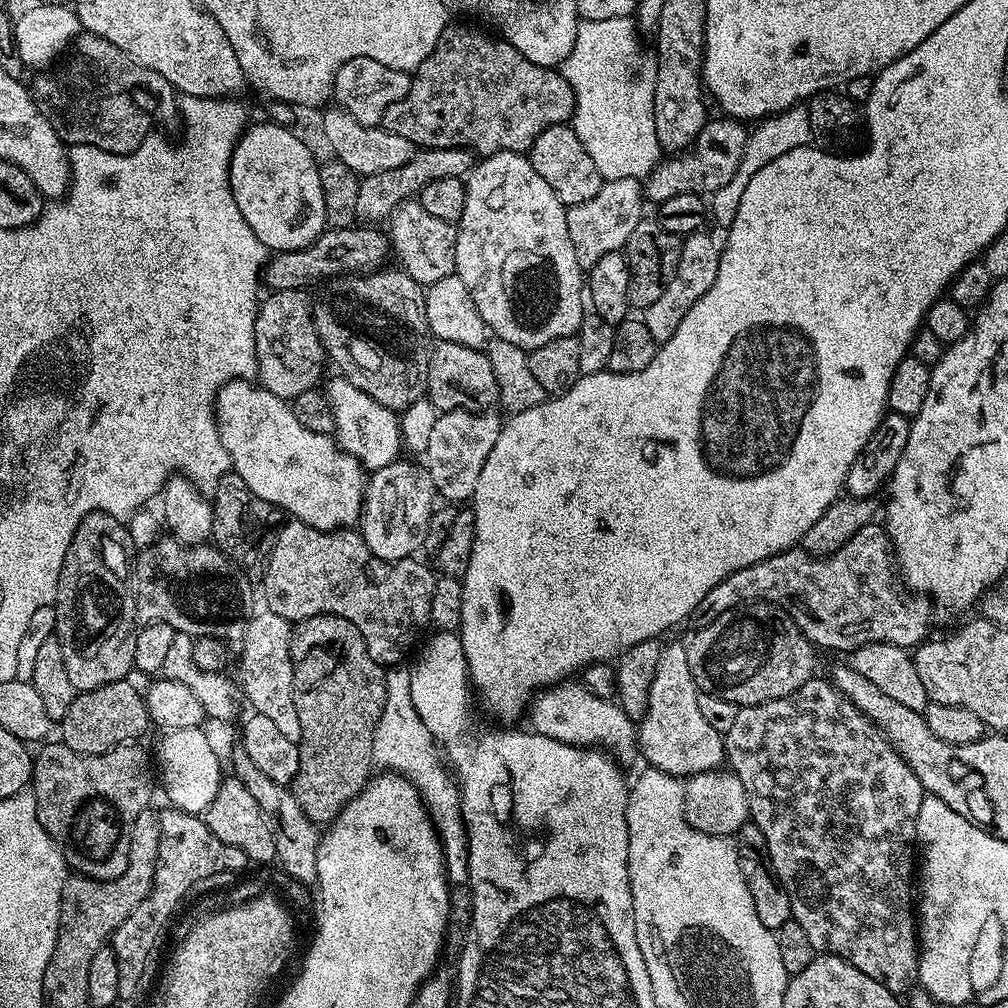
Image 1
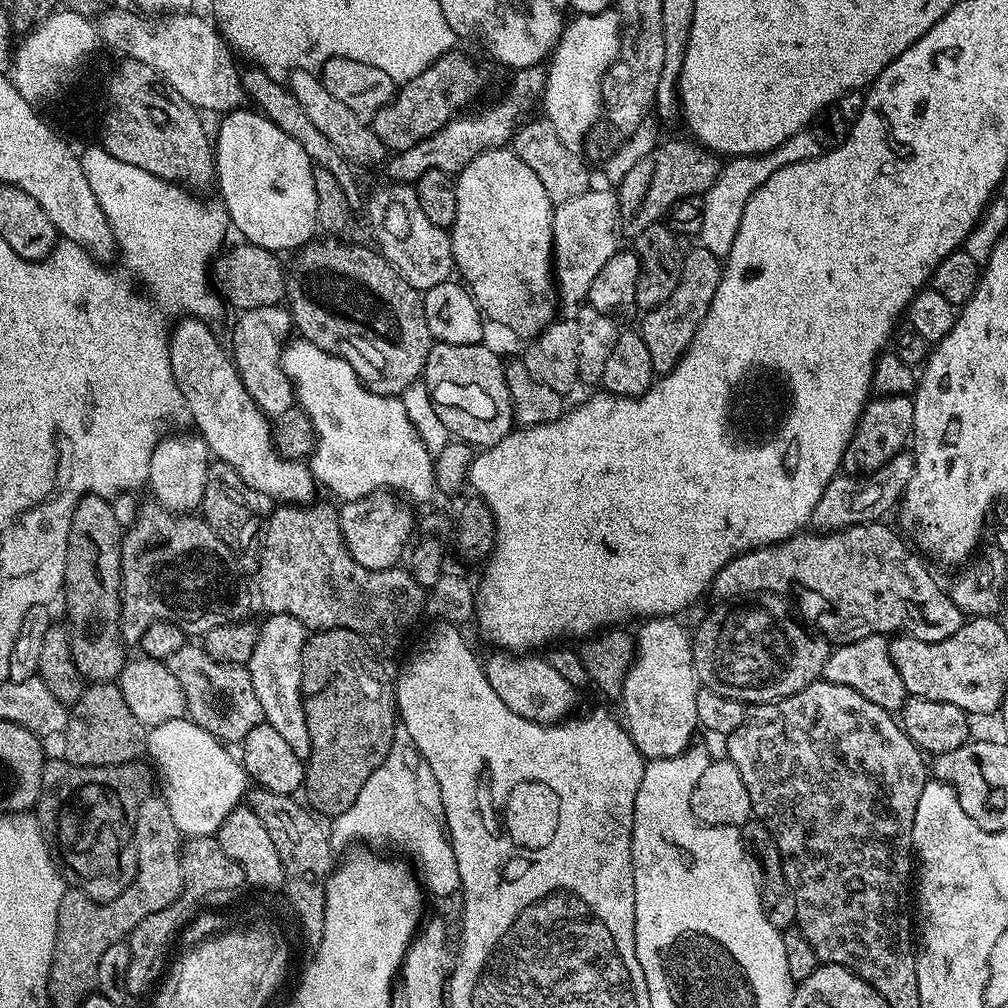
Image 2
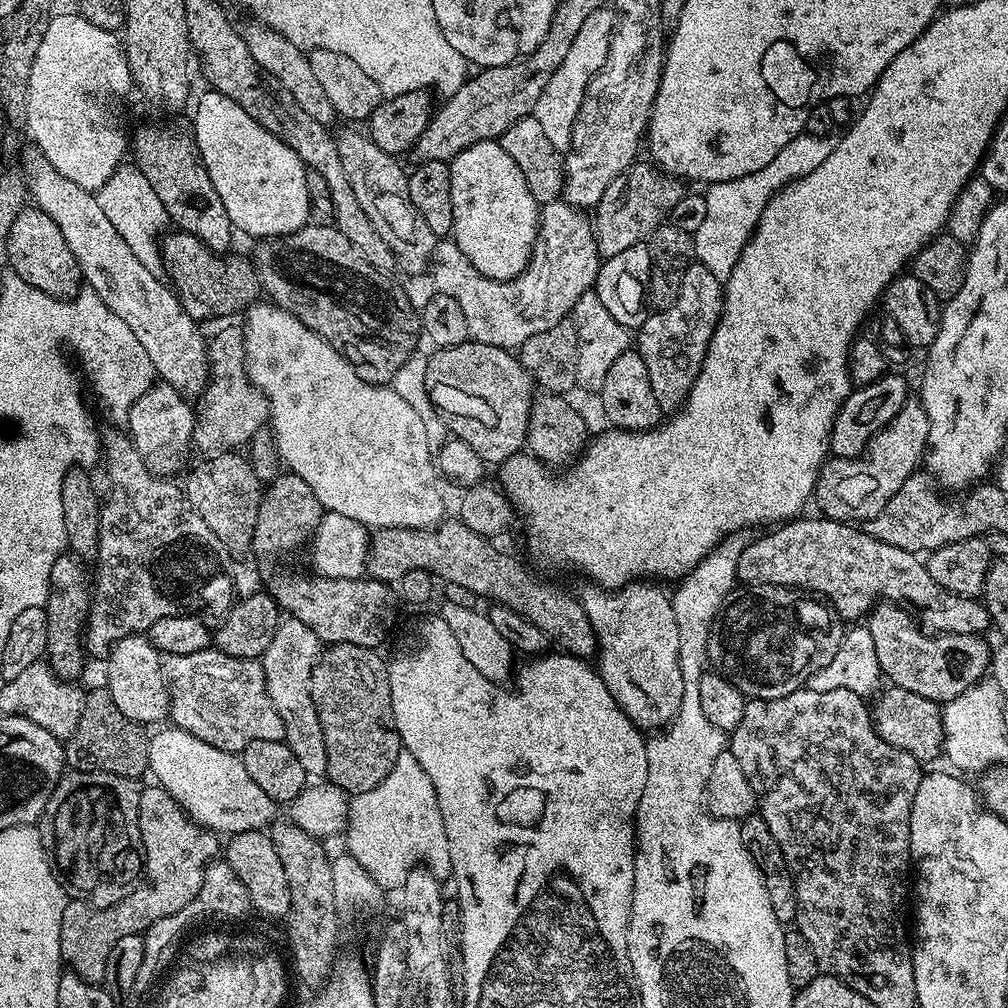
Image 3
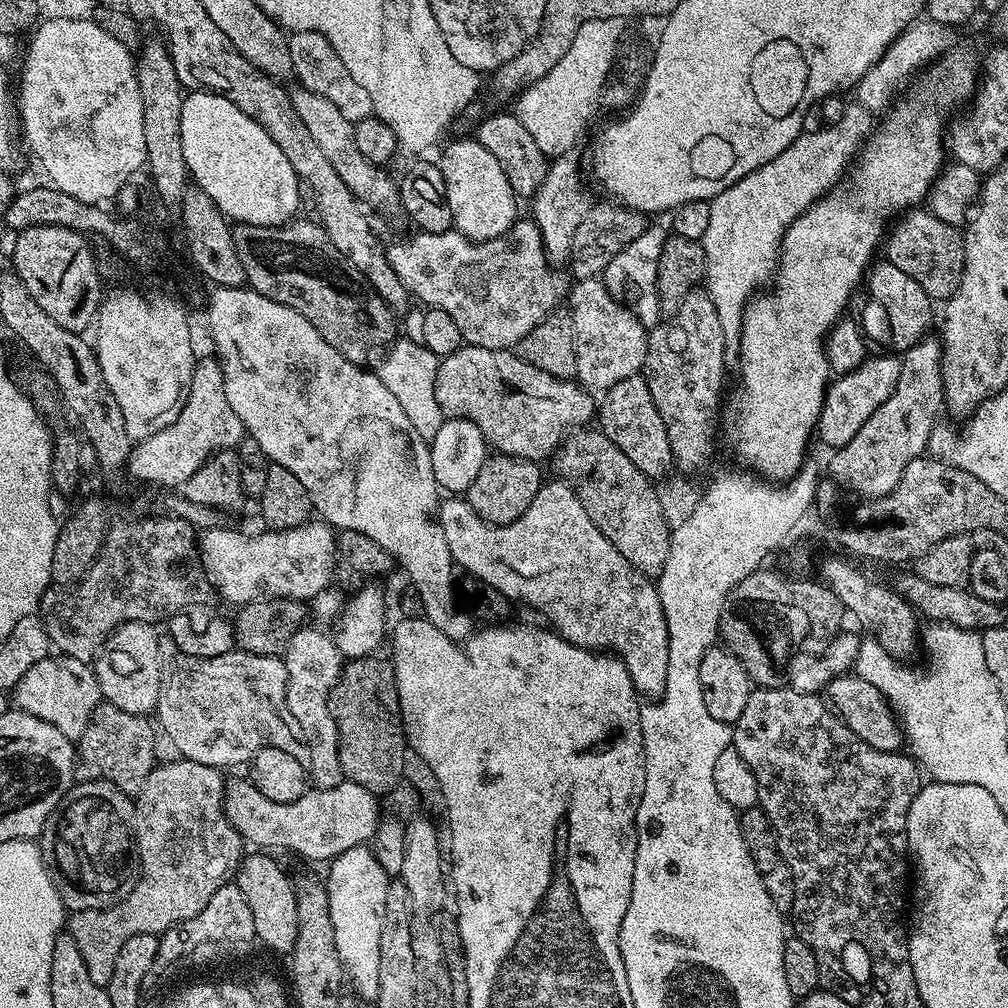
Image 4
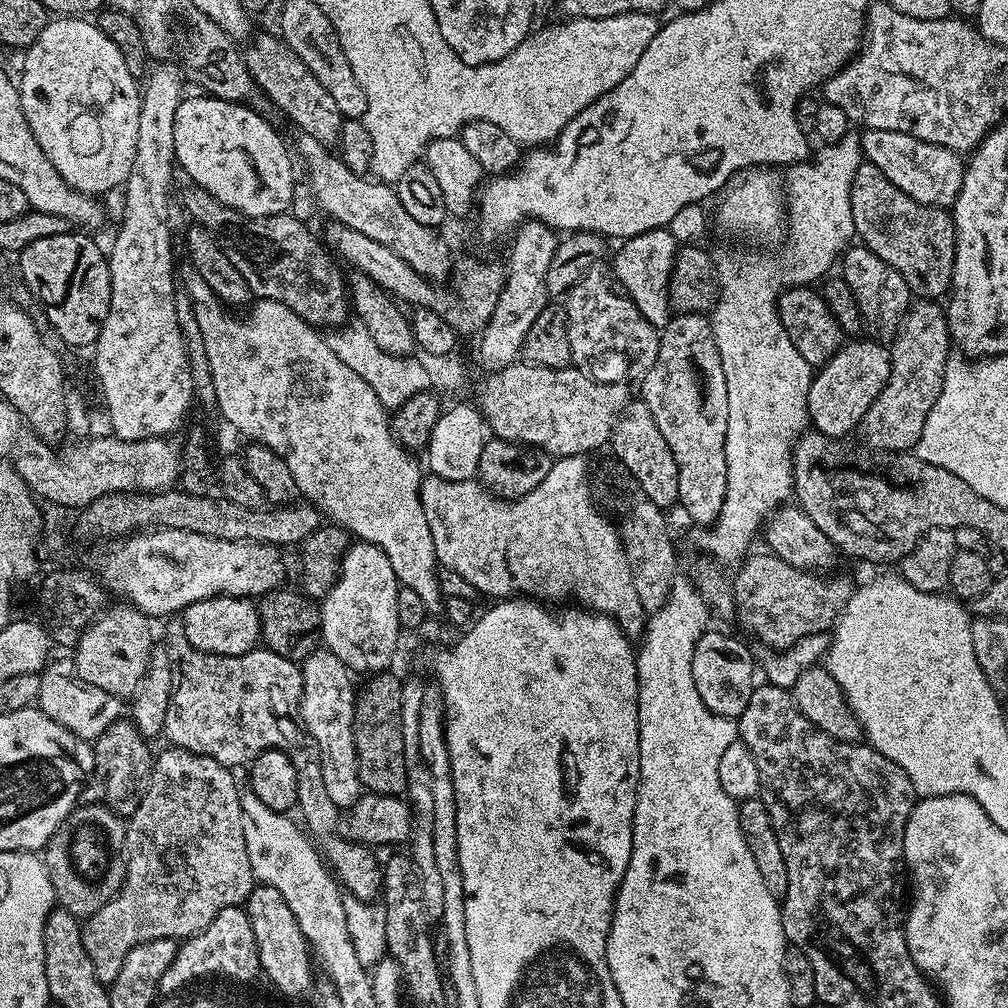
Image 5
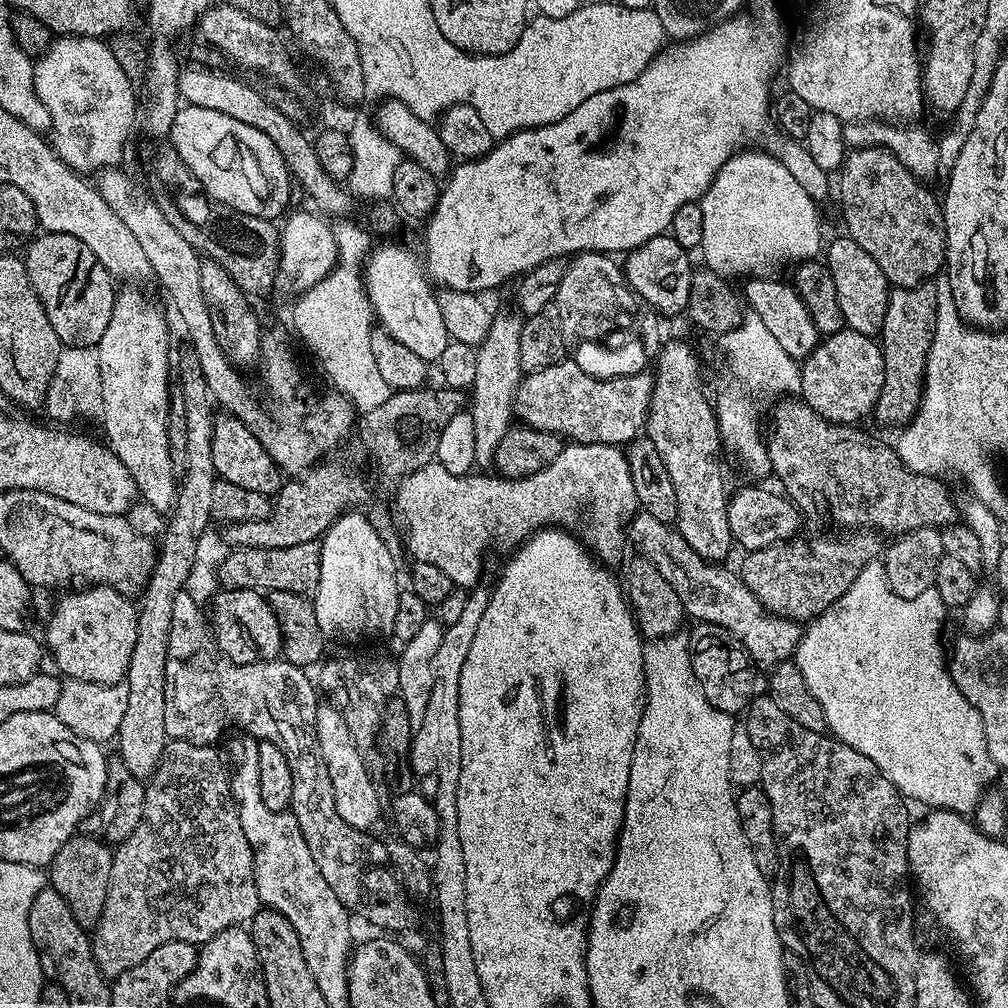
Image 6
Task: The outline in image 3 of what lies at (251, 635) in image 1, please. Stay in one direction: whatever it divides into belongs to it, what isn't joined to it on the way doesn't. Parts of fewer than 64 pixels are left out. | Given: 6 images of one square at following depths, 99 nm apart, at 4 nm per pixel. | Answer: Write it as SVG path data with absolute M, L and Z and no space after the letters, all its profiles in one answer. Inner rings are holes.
M284 618L281 619L278 630L274 630L274 639L270 646L266 646L262 657L270 702L274 702L274 710L282 714L286 743L290 750L294 750L302 770L306 770L309 778L323 777L328 771L326 738L322 738L322 722L318 722L312 697L312 671L321 655L322 641L318 634L314 634L310 626L302 626L302 622Z

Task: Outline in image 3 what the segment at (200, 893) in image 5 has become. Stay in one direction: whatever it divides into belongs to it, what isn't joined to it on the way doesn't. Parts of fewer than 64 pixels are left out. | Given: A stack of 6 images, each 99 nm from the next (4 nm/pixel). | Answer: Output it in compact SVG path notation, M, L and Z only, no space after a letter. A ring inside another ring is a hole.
M159 786L145 787L141 791L138 826L142 872L146 880L148 876L148 884L133 887L122 902L109 908L92 908L81 900L69 899L62 910L60 959L74 974L78 974L78 978L91 984L103 985L106 958L110 958L114 942L127 938L129 934L142 934L154 926L158 918L178 914L178 910L182 910L198 894L203 886L204 872L222 852L221 837L189 819L183 806Z

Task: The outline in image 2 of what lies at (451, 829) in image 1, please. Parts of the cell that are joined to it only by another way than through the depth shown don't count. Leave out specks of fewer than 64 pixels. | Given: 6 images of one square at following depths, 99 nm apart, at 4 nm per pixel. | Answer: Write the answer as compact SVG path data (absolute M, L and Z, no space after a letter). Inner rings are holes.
M407 738L393 741L382 766L366 778L366 786L362 786L358 798L354 798L354 806L331 817L328 841L333 850L340 850L355 840L376 850L388 847L409 852L416 859L415 871L423 887L431 895L433 892L436 896L452 896L461 891L458 862L454 858L452 841L448 839L438 778L434 778L434 770L430 770L426 758L422 758Z

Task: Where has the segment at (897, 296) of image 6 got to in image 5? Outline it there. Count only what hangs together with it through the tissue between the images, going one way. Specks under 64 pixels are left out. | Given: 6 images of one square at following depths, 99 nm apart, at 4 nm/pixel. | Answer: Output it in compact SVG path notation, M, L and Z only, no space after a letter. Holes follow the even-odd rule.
M932 298L917 299L900 321L896 341L890 344L890 378L860 423L859 435L864 435L870 447L881 448L884 454L904 454L915 449L922 426L926 426L926 414L938 402L950 355L950 337L945 309L936 304L939 303Z

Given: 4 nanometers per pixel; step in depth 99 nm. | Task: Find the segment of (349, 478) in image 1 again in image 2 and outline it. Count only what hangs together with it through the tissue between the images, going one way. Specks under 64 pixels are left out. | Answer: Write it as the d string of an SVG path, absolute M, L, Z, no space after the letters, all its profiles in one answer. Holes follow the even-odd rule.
M184 318L176 329L171 329L168 338L170 354L170 370L174 374L174 382L184 399L187 415L192 415L196 423L195 431L206 442L209 453L216 460L226 462L226 466L234 466L238 470L238 478L246 482L246 486L254 486L262 494L266 494L273 502L285 504L307 504L318 491L311 467L303 459L282 456L276 448L274 428L269 417L250 398L246 386L236 370L235 363L227 351L220 349L220 340L212 333L213 328L207 321L195 318Z

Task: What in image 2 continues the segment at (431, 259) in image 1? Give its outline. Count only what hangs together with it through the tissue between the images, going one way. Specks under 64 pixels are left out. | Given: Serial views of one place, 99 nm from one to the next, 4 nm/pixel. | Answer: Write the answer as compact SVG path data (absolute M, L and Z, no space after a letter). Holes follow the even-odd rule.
M384 182L372 192L368 200L368 220L376 235L375 247L381 256L395 266L402 279L423 294L450 279L454 272L452 237L449 229L434 226L418 202L418 194L411 184Z

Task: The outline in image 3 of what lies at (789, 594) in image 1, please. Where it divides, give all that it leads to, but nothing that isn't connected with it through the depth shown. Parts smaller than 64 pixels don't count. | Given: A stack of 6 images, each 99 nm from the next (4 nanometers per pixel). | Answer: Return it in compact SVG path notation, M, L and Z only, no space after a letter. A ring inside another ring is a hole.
M793 518L765 531L768 532L765 536L745 543L736 567L737 581L743 582L745 585L773 584L815 594L827 601L832 611L844 622L863 621L877 604L887 602L906 609L921 628L932 634L979 636L987 633L986 630L990 628L992 619L983 602L977 597L959 596L938 586L938 582L934 582L934 578L930 578L927 563L917 553L898 550L898 546L890 546L890 542L886 542L879 535L871 536L870 533L860 529L863 527L853 526L842 520L804 519Z

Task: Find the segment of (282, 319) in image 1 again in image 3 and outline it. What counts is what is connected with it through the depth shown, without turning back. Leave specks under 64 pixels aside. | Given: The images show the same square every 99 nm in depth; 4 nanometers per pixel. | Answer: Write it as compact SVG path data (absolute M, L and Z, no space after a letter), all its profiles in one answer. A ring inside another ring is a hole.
M224 328L216 337L208 340L208 371L210 379L207 388L202 393L204 405L198 408L196 417L196 429L192 435L192 443L195 451L204 453L205 457L215 456L217 452L231 452L247 445L260 428L269 423L268 397L260 389L253 386L252 381L248 379L248 373L244 371L244 329Z

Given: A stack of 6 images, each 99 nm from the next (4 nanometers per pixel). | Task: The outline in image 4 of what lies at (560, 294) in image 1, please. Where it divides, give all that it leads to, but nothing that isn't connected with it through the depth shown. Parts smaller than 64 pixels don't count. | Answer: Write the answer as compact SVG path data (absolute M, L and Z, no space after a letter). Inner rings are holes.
M475 138L456 140L453 144L445 146L444 153L438 157L438 163L442 170L442 178L446 178L446 202L450 202L453 229L473 241L498 238L511 230L512 224L518 219L518 197L506 178L506 170L502 170L498 158L494 158L494 154L486 150L486 146L479 144Z

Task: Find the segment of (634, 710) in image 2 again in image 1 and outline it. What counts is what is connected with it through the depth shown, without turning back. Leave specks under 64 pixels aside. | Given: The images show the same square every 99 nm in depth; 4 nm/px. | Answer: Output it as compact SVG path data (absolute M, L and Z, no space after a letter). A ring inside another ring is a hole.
M683 643L680 644L667 644L663 645L664 653L662 658L658 662L656 672L652 675L652 685L648 688L648 698L644 706L644 715L639 717L638 720L638 752L642 757L644 756L644 764L662 770L666 774L671 776L678 776L681 778L687 778L694 774L702 774L703 772L715 772L725 763L726 757L724 754L724 738L722 733L718 730L714 730L714 726L710 726L710 722L706 722L706 718L702 718L702 710L698 707L698 698L701 691L697 688L694 678L690 674L690 662L688 661L688 649Z

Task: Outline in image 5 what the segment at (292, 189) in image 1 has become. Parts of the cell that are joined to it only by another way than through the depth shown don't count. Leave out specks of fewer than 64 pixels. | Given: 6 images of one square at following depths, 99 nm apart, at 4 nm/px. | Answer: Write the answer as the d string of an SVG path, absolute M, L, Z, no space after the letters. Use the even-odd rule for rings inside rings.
M207 94L196 95L200 96L181 99L174 114L176 164L184 167L185 174L192 179L189 181L247 216L287 213L294 183L289 145L284 145L271 122L263 120L252 109L255 107Z

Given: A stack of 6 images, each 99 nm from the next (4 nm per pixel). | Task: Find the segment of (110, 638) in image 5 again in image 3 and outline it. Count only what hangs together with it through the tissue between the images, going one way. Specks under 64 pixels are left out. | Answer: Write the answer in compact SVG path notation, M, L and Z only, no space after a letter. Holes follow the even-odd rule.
M144 634L122 638L110 649L106 657L106 691L110 698L114 698L114 706L118 706L118 710L122 710L122 714L126 714L126 718L130 718L135 724L156 726L161 723L160 719L168 716L168 687L164 681L161 659L160 652Z

